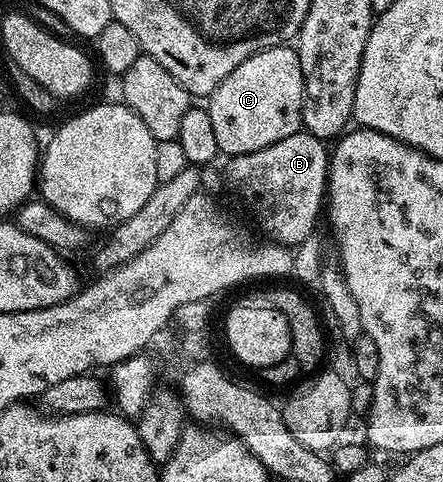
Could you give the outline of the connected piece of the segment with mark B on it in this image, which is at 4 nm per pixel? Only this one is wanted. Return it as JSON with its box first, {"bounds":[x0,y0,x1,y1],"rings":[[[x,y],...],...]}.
{"bounds":[226,130,330,248],"rings":[[[299,130],[260,152],[236,154],[226,166],[226,182],[238,193],[254,222],[271,242],[294,248],[315,233],[318,217],[323,217],[326,177],[330,171],[330,150],[321,138]]]}

